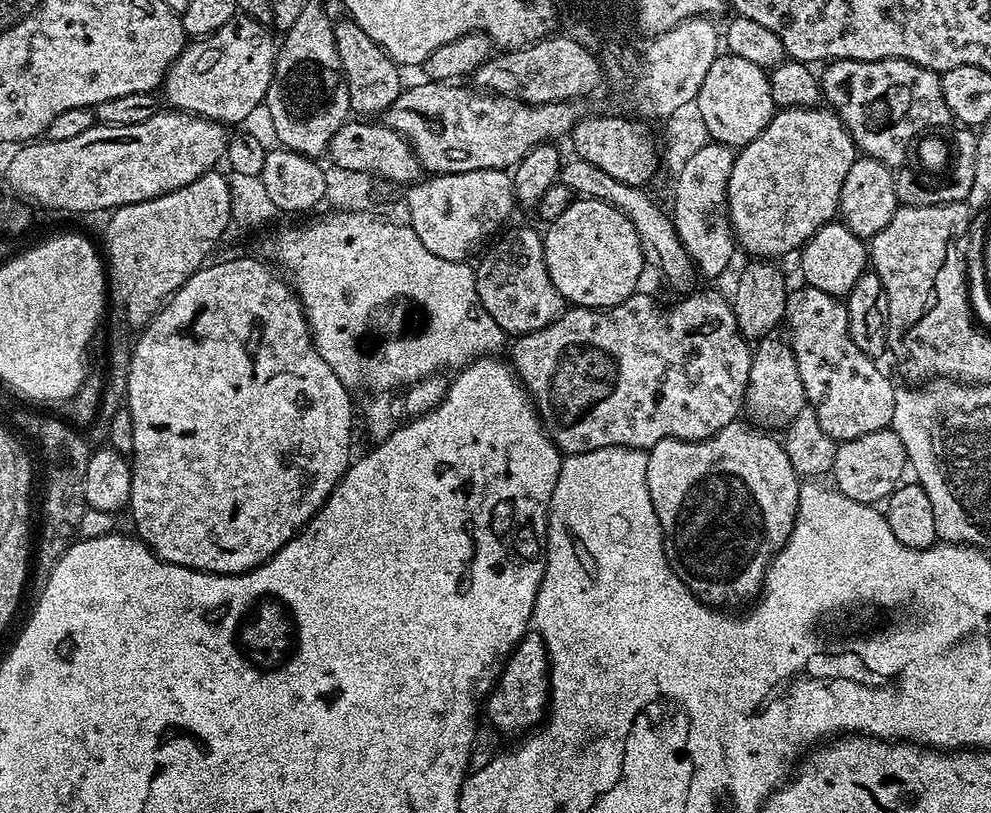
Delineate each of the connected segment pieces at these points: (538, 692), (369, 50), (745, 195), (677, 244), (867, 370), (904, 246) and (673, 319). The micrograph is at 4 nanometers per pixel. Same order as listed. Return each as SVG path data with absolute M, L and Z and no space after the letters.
M536 634L525 635L508 655L504 668L496 677L496 686L489 692L486 701L486 716L488 712L498 731L528 734L545 719L550 707L549 671L548 650L543 640Z
M350 18L343 19L335 21L334 38L338 46L340 65L344 71L344 81L348 84L352 112L364 118L372 118L377 114L382 114L394 102L394 98L400 96L402 91L401 69L395 60L389 58L383 48L379 48L372 41L370 34L362 30L362 26L358 26Z
M828 106L815 108L782 108L754 138L735 153L736 161L730 170L728 183L728 217L737 245L752 258L777 258L787 252L795 253L807 244L822 226L833 223L840 211L842 184L850 166L858 158L856 143L840 117Z
M572 158L572 161L565 163L560 170L559 183L565 184L568 191L580 198L591 198L593 200L604 200L610 206L614 206L622 214L630 218L634 230L640 239L640 245L644 251L644 259L649 265L652 264L668 279L672 288L693 287L692 279L697 279L698 273L692 260L688 257L688 251L682 246L682 242L676 233L676 227L671 215L664 212L644 193L643 187L635 188L629 184L618 182L618 178L610 178L610 174L598 170L598 166L579 158Z
M793 287L788 294L786 339L798 362L798 374L802 374L807 407L814 410L822 430L837 442L862 438L862 434L889 427L897 389L892 388L887 374L876 365L879 363L854 346L848 329L847 303L817 288L799 287Z
M964 202L958 204L935 204L934 206L897 207L896 212L890 218L890 222L886 222L884 229L882 229L877 236L871 237L870 240L870 264L874 271L878 274L878 278L882 278L882 286L884 288L890 288L890 292L892 292L892 288L894 288L894 286L900 286L900 280L904 280L902 276L906 276L906 274L916 274L916 268L918 268L918 266L920 266L920 268L924 268L924 274L936 274L936 266L940 266L940 262L942 262L942 258L944 258L946 250L962 250L962 240L960 239L967 234L968 223L971 222L972 217L974 217L973 213Z
M693 291L691 294L688 294L693 294L693 296L686 297L681 304L676 304L673 308L659 308L650 297L640 296L641 294L634 294L612 308L578 308L572 306L563 311L556 320L550 322L545 328L534 330L524 335L517 335L515 339L511 341L511 344L512 342L513 344L510 363L516 375L520 377L521 384L523 384L525 390L528 391L529 396L532 397L532 403L535 404L537 412L540 413L540 418L544 421L545 429L550 433L552 441L556 443L561 453L573 456L574 454L582 454L590 450L602 450L603 448L639 448L641 450L647 450L653 448L653 446L663 440L708 440L714 434L718 434L718 430L722 430L726 426L737 423L739 416L736 415L739 414L740 408L742 412L742 409L745 407L744 395L748 389L748 383L750 382L750 366L752 365L753 349L750 347L749 341L745 340L743 334L738 330L738 322L734 318L734 310L732 309L729 297L725 295L725 293L723 296L720 292L695 292L696 291Z

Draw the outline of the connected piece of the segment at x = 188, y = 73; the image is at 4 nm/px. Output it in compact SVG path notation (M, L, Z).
M232 16L226 26L222 26L213 36L196 38L185 47L178 59L168 68L164 76L162 93L171 107L178 112L189 112L195 116L205 116L219 124L233 126L240 124L252 111L264 103L264 95L272 81L276 61L277 41L263 28L261 21L254 16Z

